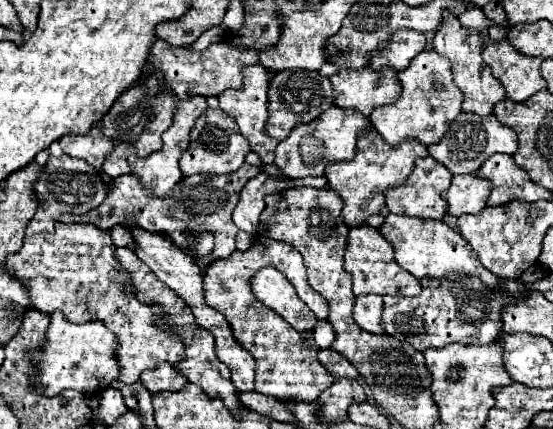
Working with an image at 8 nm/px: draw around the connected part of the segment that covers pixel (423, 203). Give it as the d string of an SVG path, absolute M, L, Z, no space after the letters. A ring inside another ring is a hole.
M430 157L418 159L412 175L408 177L408 181L400 187L394 187L394 189L386 191L386 207L390 209L390 213L398 213L398 215L444 221L446 201L442 199L442 193L450 187L450 179L452 179L450 171L446 171L446 167L434 163L434 159L430 159Z

